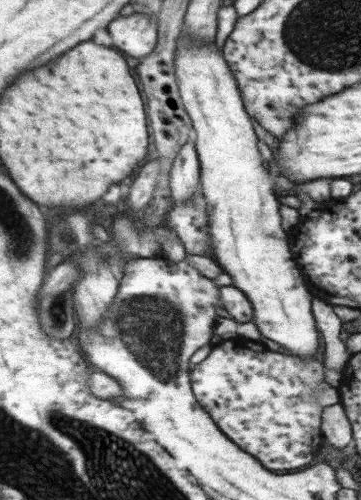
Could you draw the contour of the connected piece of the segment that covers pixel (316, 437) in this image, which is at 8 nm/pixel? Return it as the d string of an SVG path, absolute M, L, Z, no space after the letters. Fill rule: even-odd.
M234 338L216 346L210 356L192 370L192 388L196 400L202 400L204 410L212 414L212 420L218 428L234 442L242 444L246 452L254 452L267 469L294 470L310 464L322 444L320 432L320 412L322 405L317 399L317 388L324 382L322 363L318 360L306 360L286 353L270 352L262 342L250 342L250 339Z

